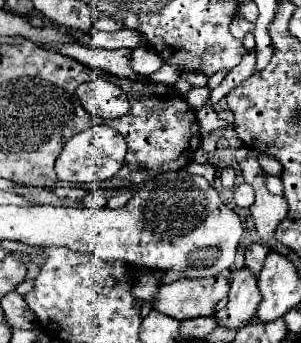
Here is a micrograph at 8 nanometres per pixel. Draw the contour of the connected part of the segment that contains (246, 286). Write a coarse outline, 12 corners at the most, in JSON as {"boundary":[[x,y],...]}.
{"boundary":[[232,273],[228,303],[214,317],[222,327],[256,319],[256,273]]}

